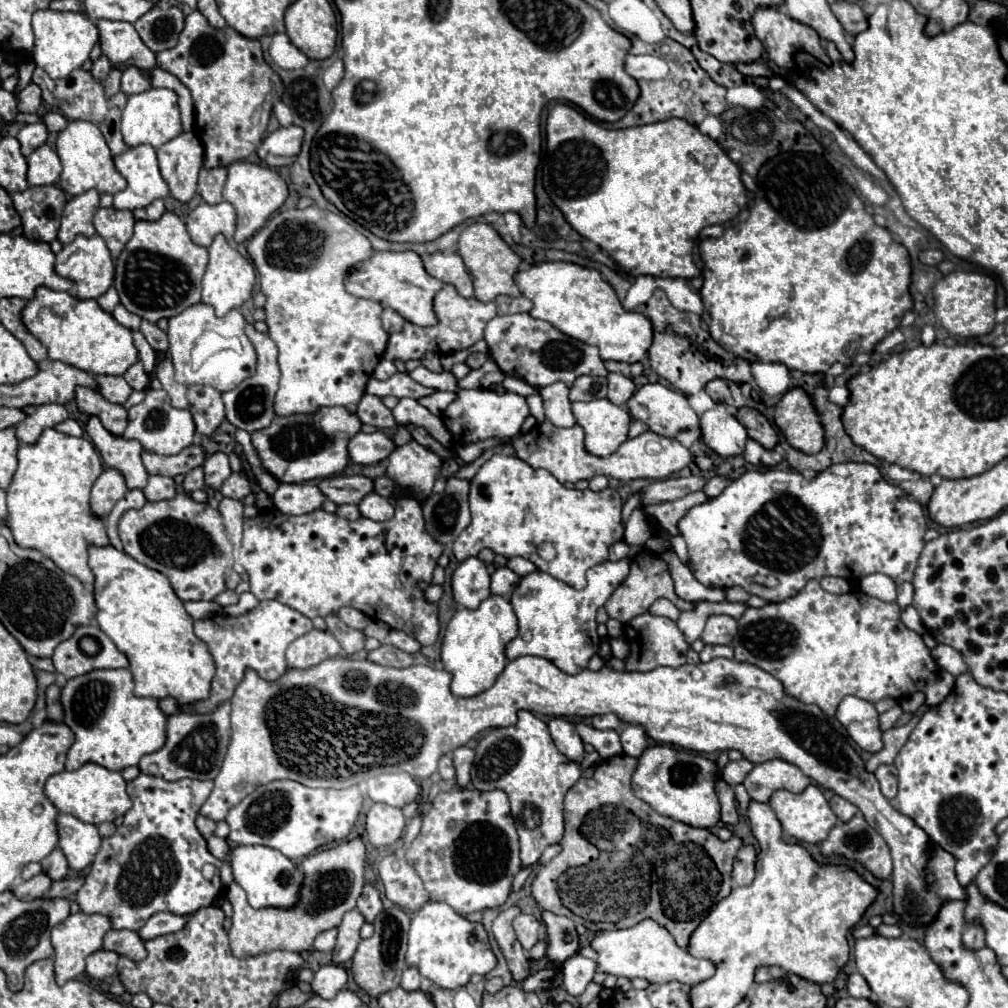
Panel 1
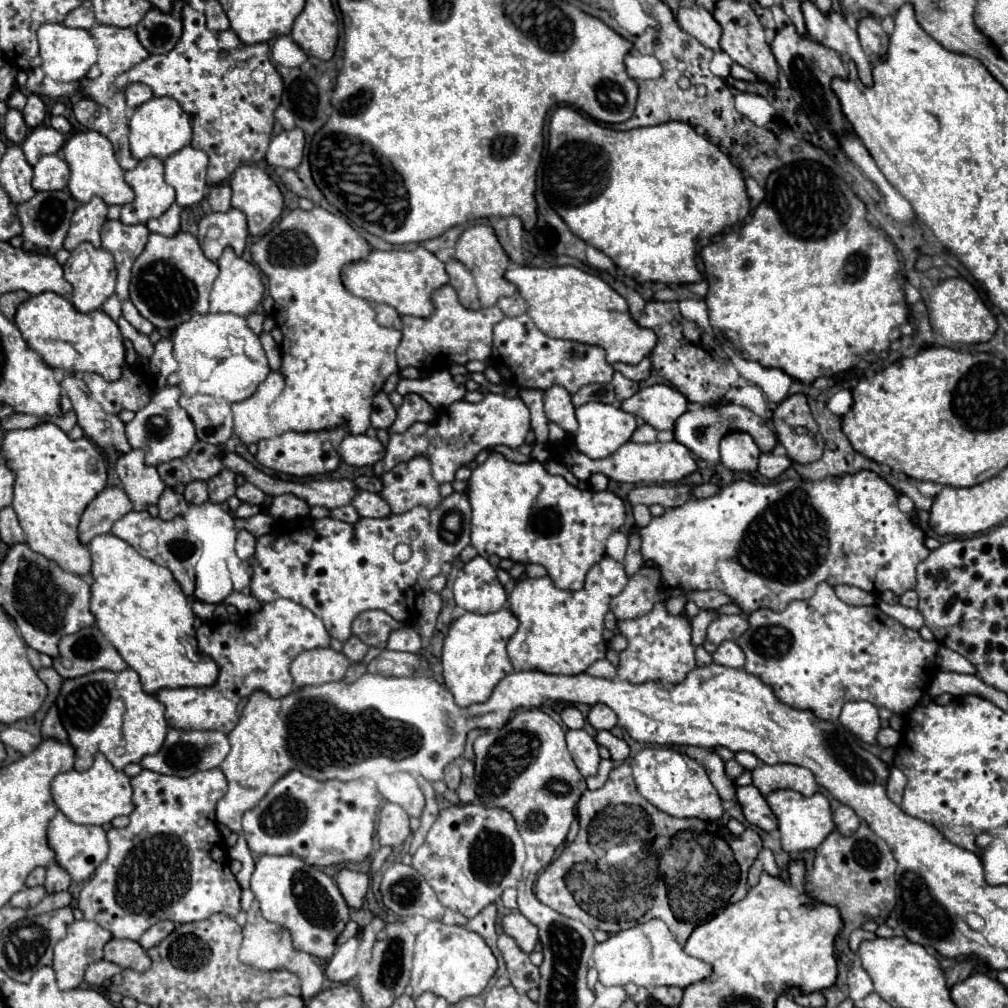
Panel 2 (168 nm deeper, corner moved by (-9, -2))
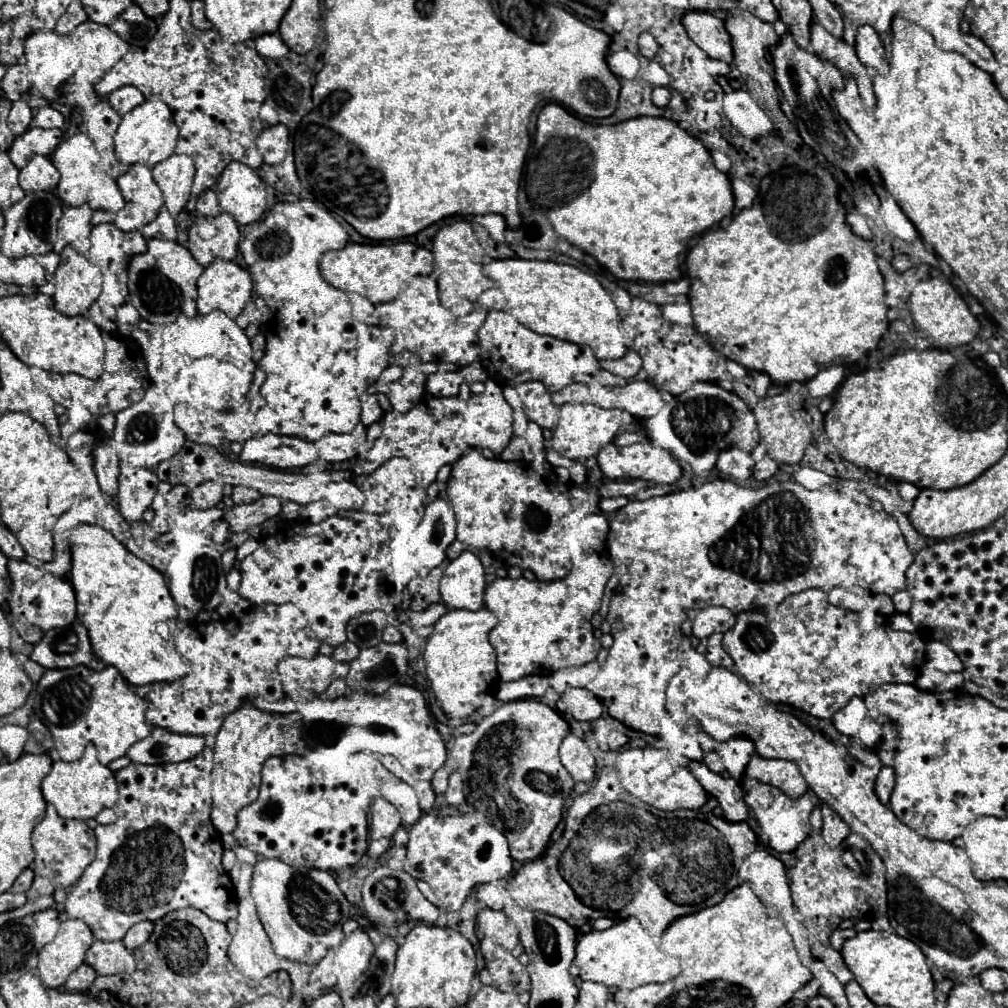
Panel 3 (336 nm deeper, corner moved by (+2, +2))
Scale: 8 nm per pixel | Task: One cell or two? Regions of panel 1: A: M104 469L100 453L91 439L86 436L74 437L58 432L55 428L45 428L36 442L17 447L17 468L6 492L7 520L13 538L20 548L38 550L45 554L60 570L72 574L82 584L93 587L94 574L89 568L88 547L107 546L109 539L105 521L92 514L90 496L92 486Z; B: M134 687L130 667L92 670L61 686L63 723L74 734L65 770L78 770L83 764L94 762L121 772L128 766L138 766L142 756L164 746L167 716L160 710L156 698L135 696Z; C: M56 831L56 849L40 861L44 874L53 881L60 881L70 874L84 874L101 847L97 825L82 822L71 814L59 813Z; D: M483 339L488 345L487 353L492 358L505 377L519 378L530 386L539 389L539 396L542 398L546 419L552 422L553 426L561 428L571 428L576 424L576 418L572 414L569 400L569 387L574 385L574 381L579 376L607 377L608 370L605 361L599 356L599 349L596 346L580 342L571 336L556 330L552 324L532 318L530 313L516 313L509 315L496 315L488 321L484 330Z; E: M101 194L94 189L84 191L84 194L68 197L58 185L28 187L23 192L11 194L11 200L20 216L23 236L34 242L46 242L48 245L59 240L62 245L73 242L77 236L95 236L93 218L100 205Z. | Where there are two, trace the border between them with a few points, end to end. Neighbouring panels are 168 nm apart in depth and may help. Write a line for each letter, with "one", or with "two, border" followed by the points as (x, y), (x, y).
A: one
B: one
C: two, border (57, 847), (63, 853), (70, 873)
D: two, border (569, 386), (561, 381), (554, 381), (539, 389)
E: two, border (69, 197), (62, 209), (57, 229), (57, 238)

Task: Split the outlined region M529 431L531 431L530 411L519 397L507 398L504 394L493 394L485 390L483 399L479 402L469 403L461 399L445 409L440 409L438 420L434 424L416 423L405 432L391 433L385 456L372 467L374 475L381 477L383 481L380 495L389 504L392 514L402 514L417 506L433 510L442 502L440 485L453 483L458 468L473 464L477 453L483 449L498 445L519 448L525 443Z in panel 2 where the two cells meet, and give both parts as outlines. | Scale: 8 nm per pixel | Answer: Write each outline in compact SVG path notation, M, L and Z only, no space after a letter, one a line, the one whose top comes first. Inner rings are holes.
M486 391L476 403L457 401L440 409L434 424L416 423L405 432L391 433L383 459L372 467L374 475L383 476L397 464L408 462L414 456L427 456L431 463L433 479L440 485L453 483L455 472L461 466L473 464L477 453L498 445L519 448L531 431L530 411L521 398L507 398L504 394Z
M417 455L408 462L401 462L393 467L389 472L381 476L383 490L380 495L389 504L392 514L402 514L413 507L425 506L433 510L442 502L440 495L440 484L433 479L430 460L427 456Z

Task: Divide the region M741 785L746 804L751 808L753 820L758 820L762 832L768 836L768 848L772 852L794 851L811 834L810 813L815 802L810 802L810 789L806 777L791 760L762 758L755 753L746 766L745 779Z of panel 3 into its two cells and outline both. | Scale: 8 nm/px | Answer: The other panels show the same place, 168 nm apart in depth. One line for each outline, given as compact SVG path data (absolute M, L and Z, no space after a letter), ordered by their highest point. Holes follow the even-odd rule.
M755 753L746 766L745 777L772 784L792 798L799 798L810 792L806 777L791 760L762 758Z
M745 777L741 785L745 793L746 804L751 808L753 820L758 820L762 832L768 836L768 848L772 852L782 853L794 851L805 838L811 834L812 826L810 825L810 813L813 811L815 802L810 802L810 792L804 793L799 798L792 798L786 792L782 792L772 784L758 782L752 778Z

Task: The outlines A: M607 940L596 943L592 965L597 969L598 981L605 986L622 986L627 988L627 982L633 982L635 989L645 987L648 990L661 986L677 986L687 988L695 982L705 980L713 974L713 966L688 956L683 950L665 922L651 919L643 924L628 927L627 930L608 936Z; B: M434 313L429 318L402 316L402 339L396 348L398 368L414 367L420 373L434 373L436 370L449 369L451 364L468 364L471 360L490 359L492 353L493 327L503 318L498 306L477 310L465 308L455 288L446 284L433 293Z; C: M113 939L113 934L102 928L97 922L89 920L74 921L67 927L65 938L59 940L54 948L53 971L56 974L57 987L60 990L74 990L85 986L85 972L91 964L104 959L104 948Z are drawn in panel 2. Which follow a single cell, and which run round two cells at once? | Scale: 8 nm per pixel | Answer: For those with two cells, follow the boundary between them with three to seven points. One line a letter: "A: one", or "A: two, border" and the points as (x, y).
A: one
B: one
C: one

